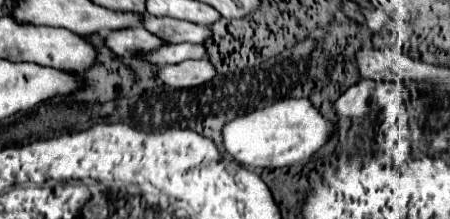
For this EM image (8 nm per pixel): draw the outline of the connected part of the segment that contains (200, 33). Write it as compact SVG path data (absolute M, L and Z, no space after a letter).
M143 17L143 29L159 37L167 43L203 43L203 37L207 37L207 27L171 19L171 17Z

